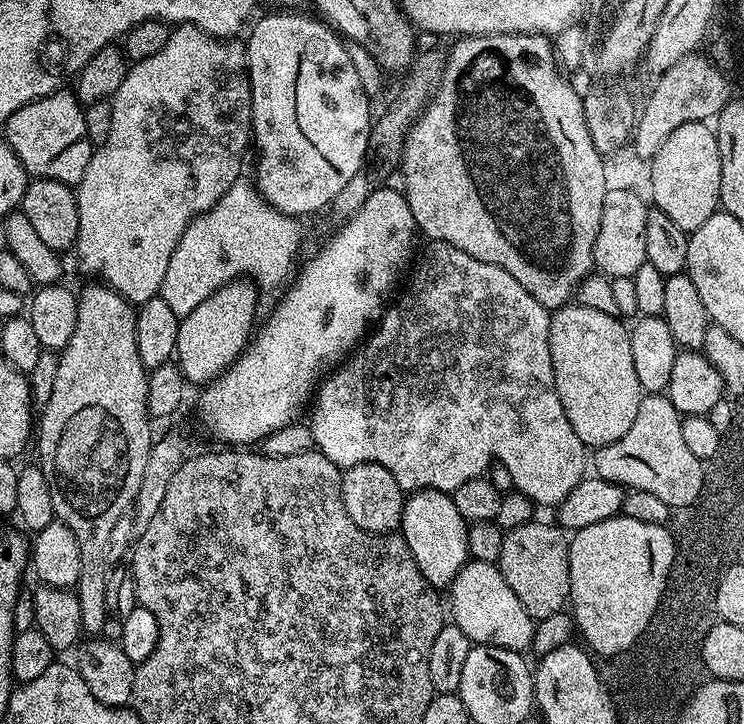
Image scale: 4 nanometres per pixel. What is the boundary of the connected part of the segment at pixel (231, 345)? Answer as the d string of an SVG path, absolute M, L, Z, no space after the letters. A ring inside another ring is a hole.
M247 278L231 280L181 319L175 359L189 385L203 386L214 380L248 347L257 323L256 292L257 285Z

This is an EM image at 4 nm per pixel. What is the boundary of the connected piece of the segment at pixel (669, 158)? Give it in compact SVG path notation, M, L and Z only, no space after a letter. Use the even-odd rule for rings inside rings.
M703 120L686 122L662 142L658 154L650 161L652 167L652 200L682 230L691 234L720 208L722 158L718 154L716 133Z

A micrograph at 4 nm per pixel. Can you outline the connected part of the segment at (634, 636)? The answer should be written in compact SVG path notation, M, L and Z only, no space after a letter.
M621 514L602 522L594 522L594 526L577 528L569 539L570 612L576 621L579 639L584 639L583 643L597 657L616 656L619 652L632 648L646 630L663 597L672 564L675 562L677 537L672 532L668 533L668 530L663 524L638 522L638 518Z

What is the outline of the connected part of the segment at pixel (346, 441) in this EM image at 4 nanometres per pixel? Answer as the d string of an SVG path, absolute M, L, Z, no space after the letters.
M437 240L431 241L427 246L429 248L421 254L420 265L417 266L404 297L381 315L371 335L335 371L325 375L322 383L315 389L314 399L310 404L310 427L315 451L330 458L330 462L334 462L341 470L352 468L355 464L382 466L390 470L390 474L394 474L398 486L408 494L422 488L433 488L451 494L458 486L462 486L462 482L484 476L488 467L495 462L510 470L510 478L514 478L516 483L515 491L528 496L533 505L560 505L566 494L570 494L570 490L574 490L574 486L578 486L578 482L585 479L584 463L587 460L589 463L590 456L582 438L574 434L574 426L570 426L570 418L566 418L562 398L558 398L554 386L554 366L550 362L552 318L549 309L543 308L513 276L506 274L506 270L493 264L478 262L478 258L470 258L470 254L462 254L462 250Z

